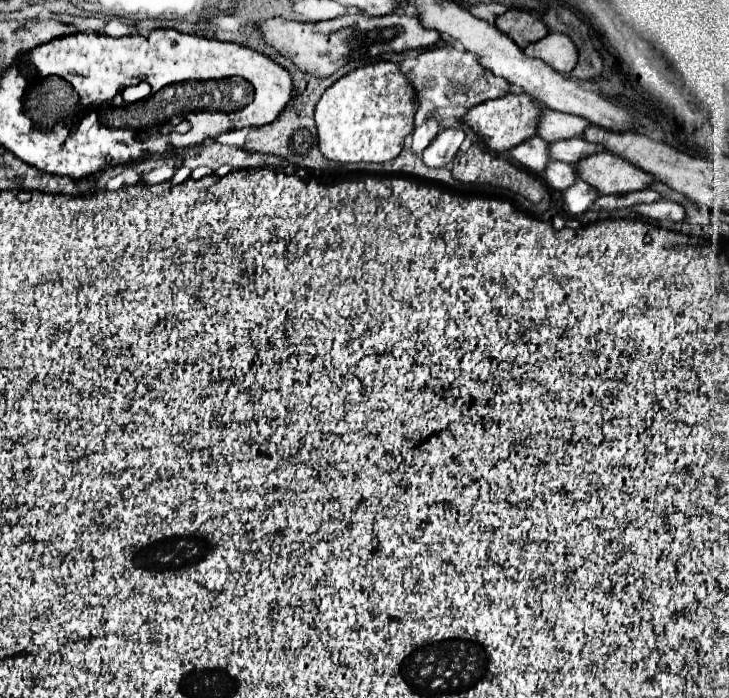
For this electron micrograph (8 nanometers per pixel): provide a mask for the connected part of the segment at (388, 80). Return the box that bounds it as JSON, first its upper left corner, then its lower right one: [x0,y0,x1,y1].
[315,62,417,162]

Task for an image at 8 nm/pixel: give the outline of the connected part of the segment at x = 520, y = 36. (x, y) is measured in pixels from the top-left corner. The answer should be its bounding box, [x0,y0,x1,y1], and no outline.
[495,10,549,50]

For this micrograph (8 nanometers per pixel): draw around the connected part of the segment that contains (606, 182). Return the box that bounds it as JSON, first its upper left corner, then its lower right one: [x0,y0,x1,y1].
[575,152,655,194]

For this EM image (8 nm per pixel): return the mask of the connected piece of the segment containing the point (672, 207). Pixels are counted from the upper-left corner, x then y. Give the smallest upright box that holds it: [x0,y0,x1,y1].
[633,200,685,222]

